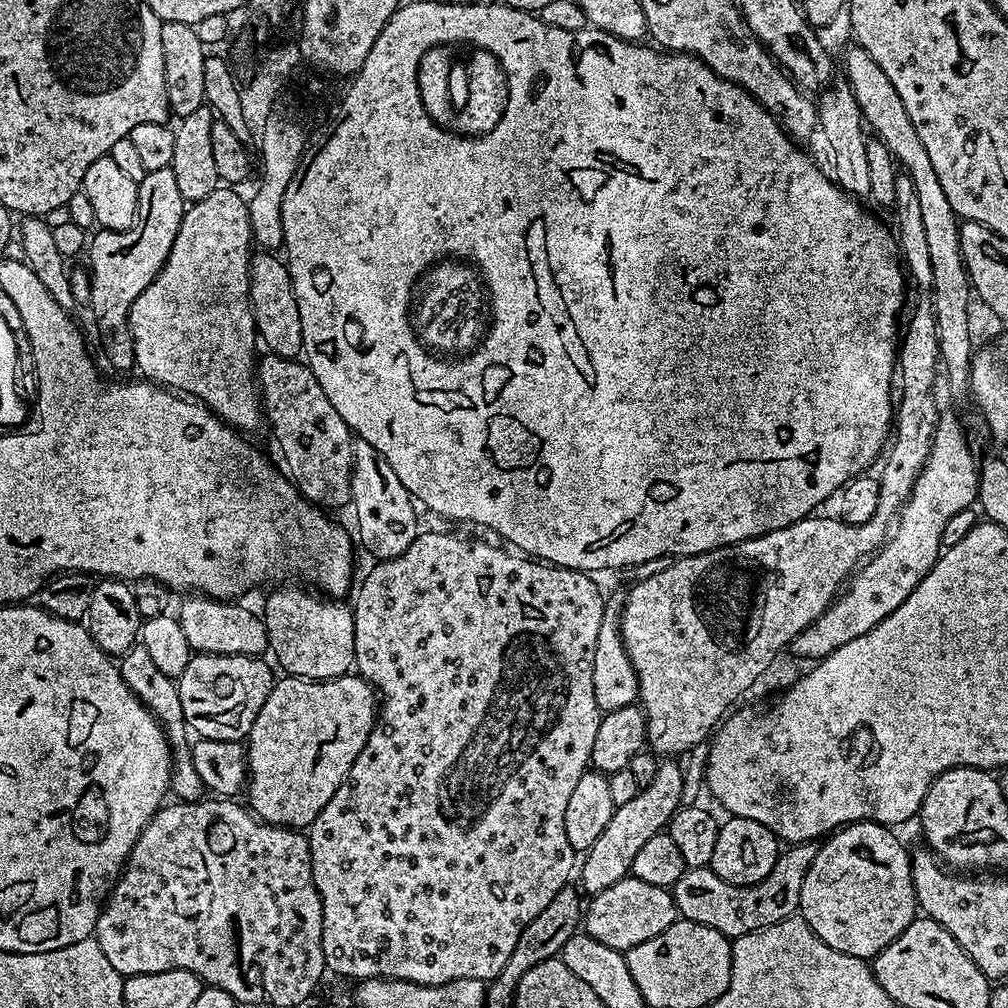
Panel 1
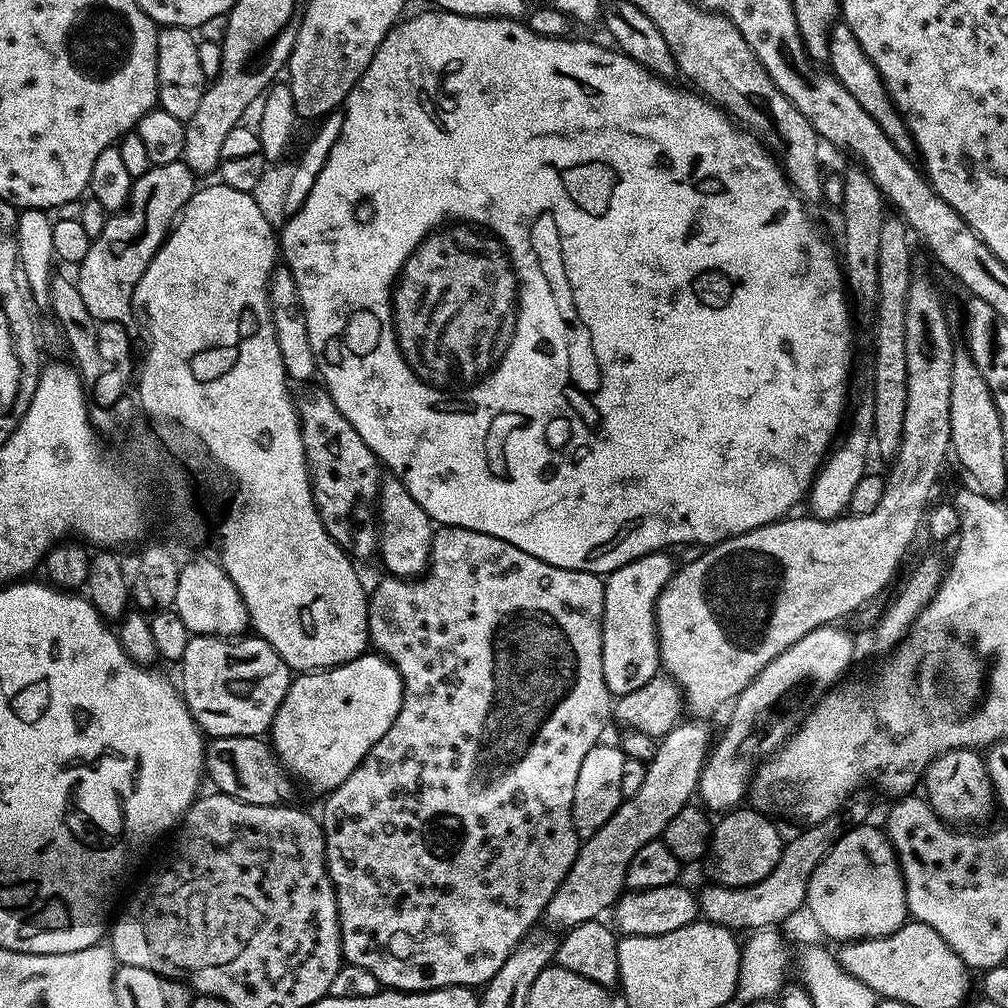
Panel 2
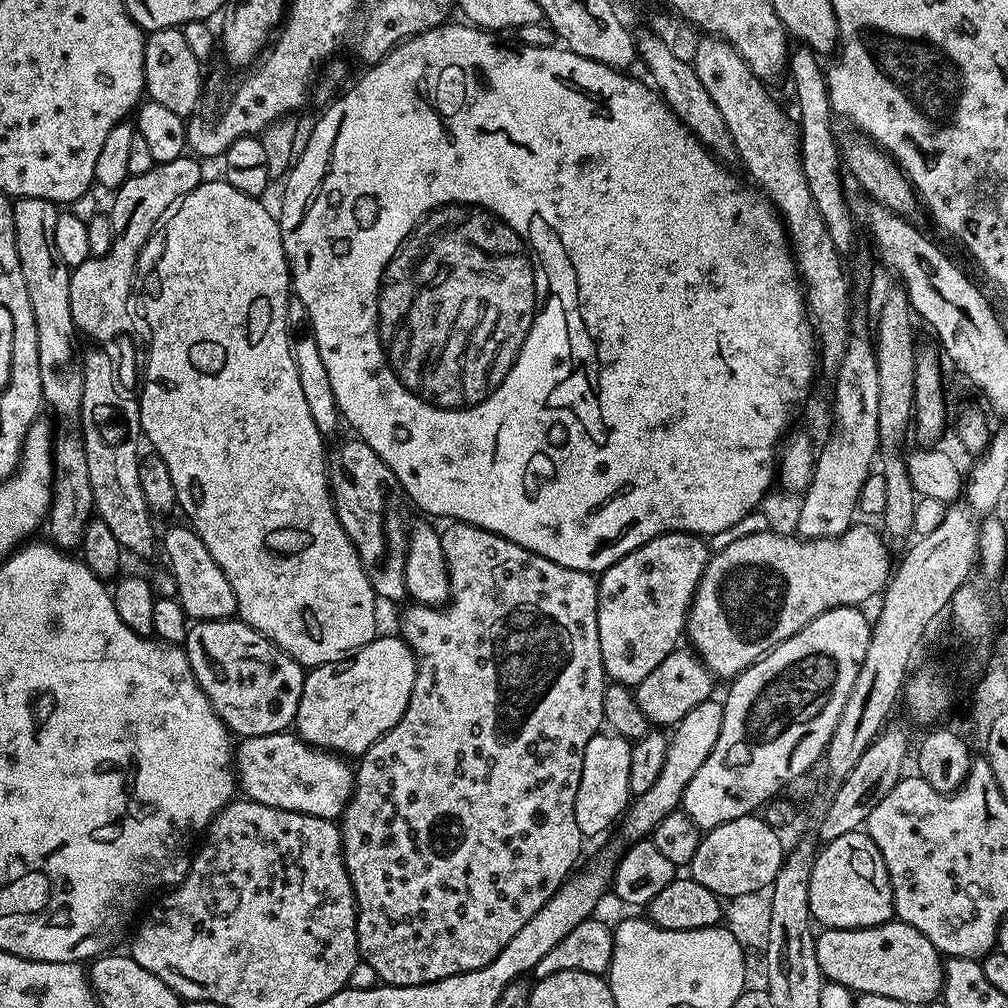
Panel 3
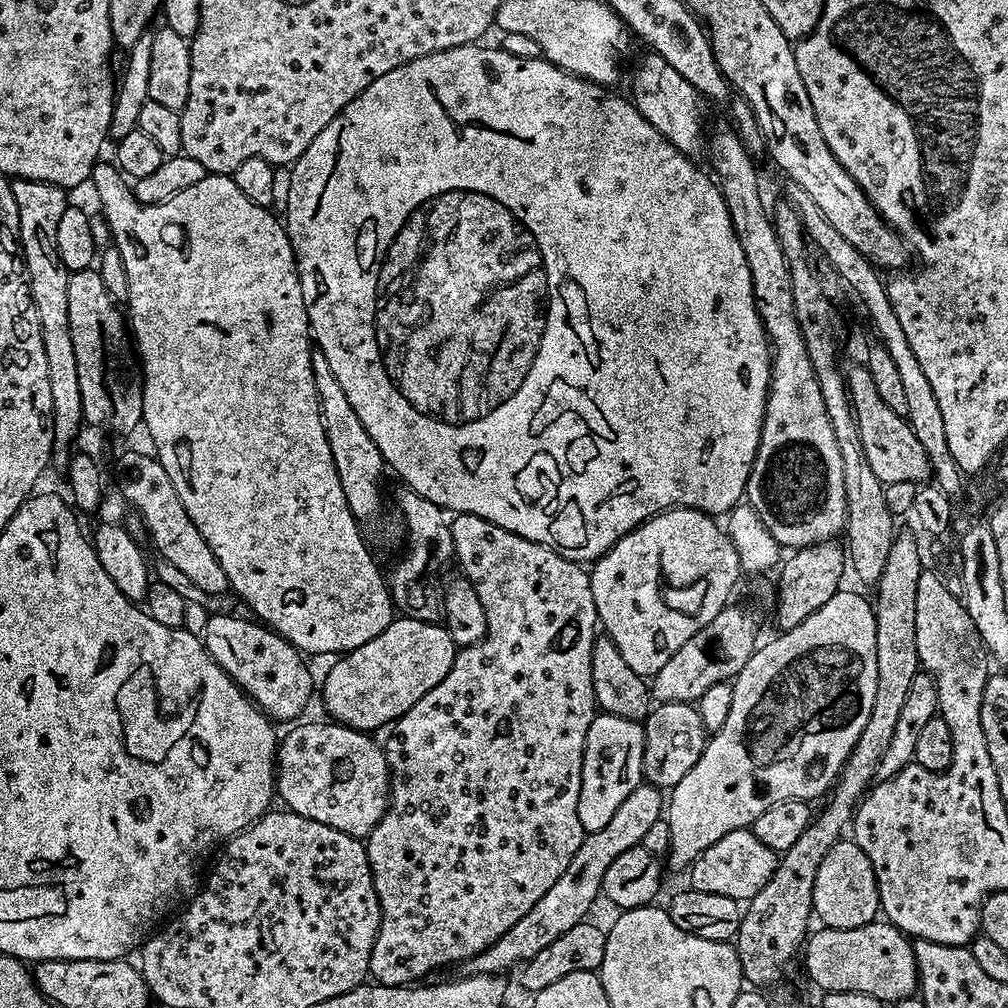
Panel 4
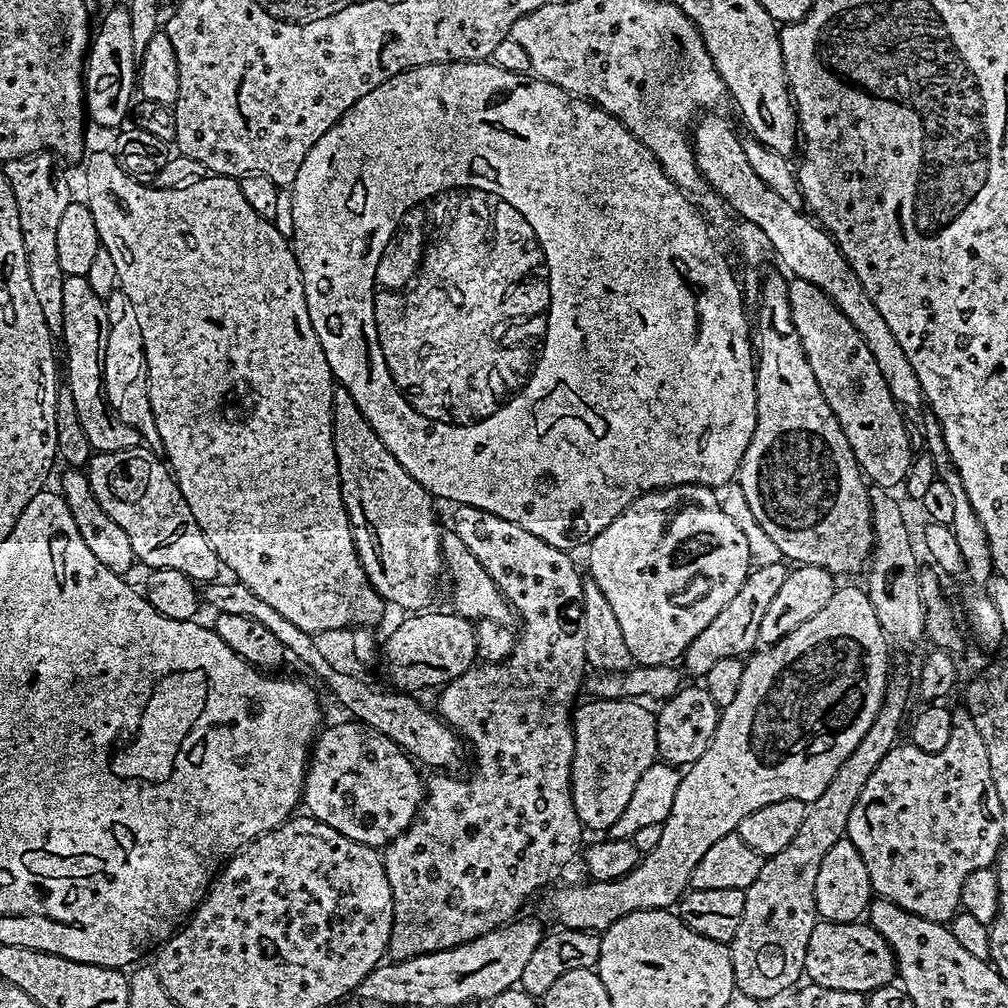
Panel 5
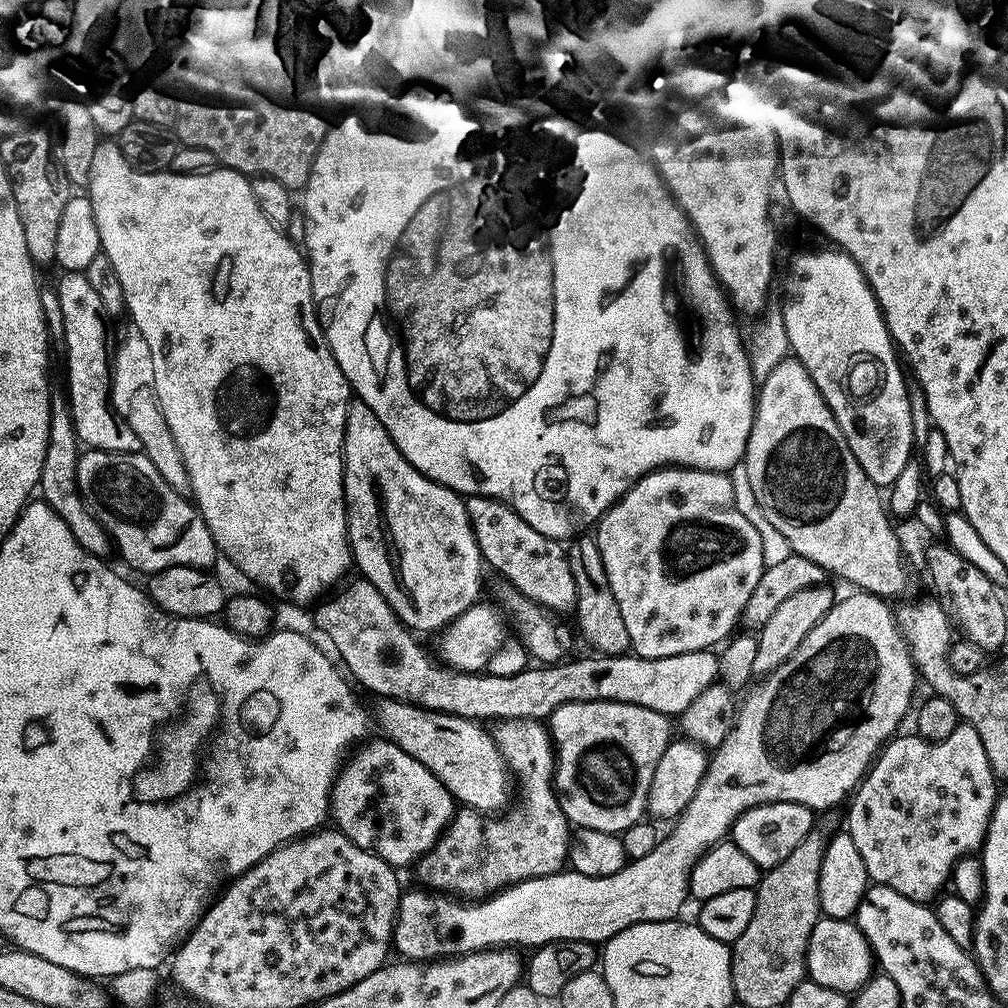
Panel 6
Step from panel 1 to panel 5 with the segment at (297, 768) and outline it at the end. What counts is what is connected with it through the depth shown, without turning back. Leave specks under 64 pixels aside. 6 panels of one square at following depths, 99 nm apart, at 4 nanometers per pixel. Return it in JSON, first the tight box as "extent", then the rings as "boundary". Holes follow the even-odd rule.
{"extent":[382,610,477,694],"boundary":[[[451,610],[432,611],[405,615],[405,620],[389,634],[388,641],[385,644],[383,641],[382,658],[384,654],[393,689],[408,694],[420,694],[423,688],[436,690],[477,663],[476,624]]]}

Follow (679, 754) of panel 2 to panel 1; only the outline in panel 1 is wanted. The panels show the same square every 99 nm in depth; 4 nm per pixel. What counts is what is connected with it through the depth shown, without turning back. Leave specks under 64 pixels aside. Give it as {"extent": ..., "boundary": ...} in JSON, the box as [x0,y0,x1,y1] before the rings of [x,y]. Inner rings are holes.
{"extent":[578,759,684,894],"boundary":[[[665,759],[657,767],[654,782],[641,788],[632,801],[626,802],[626,806],[617,808],[612,813],[610,822],[606,822],[606,830],[598,834],[598,842],[594,842],[594,846],[590,846],[583,853],[582,863],[578,868],[578,884],[585,893],[595,894],[606,890],[606,886],[614,886],[614,882],[629,875],[634,858],[638,850],[642,850],[642,845],[667,829],[672,815],[681,807],[683,800],[680,799],[684,796],[684,772],[676,763],[675,759]]]}

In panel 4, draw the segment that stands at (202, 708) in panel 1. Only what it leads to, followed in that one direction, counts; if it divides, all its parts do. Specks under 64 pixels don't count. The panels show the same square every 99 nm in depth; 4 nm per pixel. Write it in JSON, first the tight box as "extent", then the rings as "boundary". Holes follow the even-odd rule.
{"extent":[202,614,314,721],"boundary":[[[212,614],[207,617],[202,631],[205,650],[269,720],[299,721],[312,700],[314,672],[309,661],[300,649],[288,640],[283,640],[280,633],[273,632],[255,619],[243,620],[236,615]]]}

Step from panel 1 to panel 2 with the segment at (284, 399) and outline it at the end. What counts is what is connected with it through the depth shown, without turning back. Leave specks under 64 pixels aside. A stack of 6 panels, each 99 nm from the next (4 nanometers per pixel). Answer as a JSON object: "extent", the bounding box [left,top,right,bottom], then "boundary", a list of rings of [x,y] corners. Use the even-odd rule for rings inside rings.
{"extent":[295,386,382,561],"boundary":[[[304,386],[304,388],[295,397],[296,412],[300,415],[300,433],[302,434],[302,446],[304,453],[308,459],[308,477],[312,480],[312,497],[316,503],[318,514],[322,518],[322,526],[326,526],[326,530],[330,534],[330,538],[334,538],[334,542],[339,548],[343,548],[349,556],[355,558],[357,561],[368,560],[377,555],[378,552],[378,497],[380,494],[380,482],[382,479],[382,465],[376,459],[376,455],[370,450],[370,446],[366,446],[366,442],[362,442],[362,438],[358,434],[358,430],[354,430],[354,426],[350,426],[350,422],[346,422],[346,418],[338,410],[338,406],[334,406],[334,402],[330,398],[330,394],[320,386],[317,388],[308,388],[312,386]]]}

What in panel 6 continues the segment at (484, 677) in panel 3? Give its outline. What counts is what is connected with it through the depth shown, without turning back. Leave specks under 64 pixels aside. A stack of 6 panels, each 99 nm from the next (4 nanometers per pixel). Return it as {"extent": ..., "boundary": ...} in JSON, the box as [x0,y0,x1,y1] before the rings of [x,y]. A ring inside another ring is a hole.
{"extent":[415,496,575,898],"boundary":[[[468,496],[462,510],[470,518],[478,550],[491,571],[493,568],[501,572],[507,583],[545,610],[561,614],[575,609],[574,574],[570,574],[568,554],[561,541],[538,534],[538,530],[534,530],[534,526],[530,526],[530,522],[522,519],[510,505],[489,496]],[[501,719],[495,726],[497,728],[491,729],[492,737],[504,755],[515,783],[516,780],[520,783],[520,801],[517,804],[515,801],[503,814],[485,814],[475,808],[461,807],[436,839],[436,845],[415,865],[416,876],[424,883],[421,885],[429,889],[460,898],[483,898],[520,880],[549,876],[565,867],[573,829],[556,797],[556,750],[552,733],[539,719]]]}

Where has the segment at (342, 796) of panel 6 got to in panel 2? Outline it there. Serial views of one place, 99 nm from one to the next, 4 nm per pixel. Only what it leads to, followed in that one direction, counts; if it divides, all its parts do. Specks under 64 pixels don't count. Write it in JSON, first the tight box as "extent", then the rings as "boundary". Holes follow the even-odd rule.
{"extent":[204,736,293,804],"boundary":[[[217,736],[207,741],[204,749],[204,769],[212,788],[227,796],[251,804],[279,804],[287,801],[293,781],[280,765],[267,739],[258,736]]]}

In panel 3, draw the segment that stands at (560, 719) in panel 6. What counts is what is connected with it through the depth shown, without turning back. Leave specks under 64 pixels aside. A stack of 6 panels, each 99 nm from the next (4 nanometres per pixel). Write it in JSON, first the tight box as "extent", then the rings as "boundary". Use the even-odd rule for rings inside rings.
{"extent":[574,734,632,837],"boundary":[[[598,734],[590,738],[582,758],[582,782],[574,798],[574,822],[578,822],[581,837],[600,836],[612,823],[625,815],[630,804],[630,754],[632,744],[615,734]]]}

